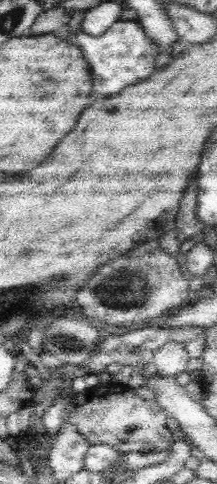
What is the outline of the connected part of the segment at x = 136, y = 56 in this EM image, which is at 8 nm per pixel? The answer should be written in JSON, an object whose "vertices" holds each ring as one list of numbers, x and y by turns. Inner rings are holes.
{"vertices":[[137,20,117,22,99,36,91,36,83,28,79,28,74,33,77,44,90,63,93,92,97,92,97,94,103,94,103,96,115,94,121,88,135,84,137,80,143,80,145,76,149,76,157,68,155,58,159,56,159,51,162,48,155,39,145,33,144,27]]}

